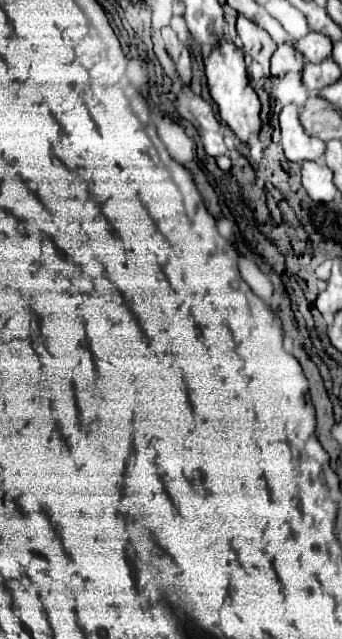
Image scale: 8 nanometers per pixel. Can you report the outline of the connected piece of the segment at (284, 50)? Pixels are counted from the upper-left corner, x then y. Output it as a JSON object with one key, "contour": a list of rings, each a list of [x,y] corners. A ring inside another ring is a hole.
{"contour":[[[279,44],[273,58],[271,58],[271,74],[283,74],[283,72],[299,72],[305,66],[305,58],[291,46],[291,44]]]}

